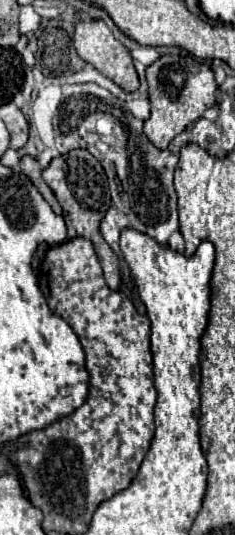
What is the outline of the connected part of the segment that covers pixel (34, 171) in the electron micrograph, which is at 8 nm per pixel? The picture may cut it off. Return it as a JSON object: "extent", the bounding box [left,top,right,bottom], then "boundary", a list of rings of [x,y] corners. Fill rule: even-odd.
{"extent":[21,157,61,215],"boundary":[[[23,157],[23,159],[21,159],[21,171],[23,171],[31,181],[33,181],[33,185],[35,185],[37,191],[43,195],[43,199],[51,205],[51,209],[53,209],[57,215],[61,215],[61,205],[57,203],[57,199],[55,199],[53,191],[49,189],[49,185],[43,181],[39,163],[37,163],[33,157]]]}

